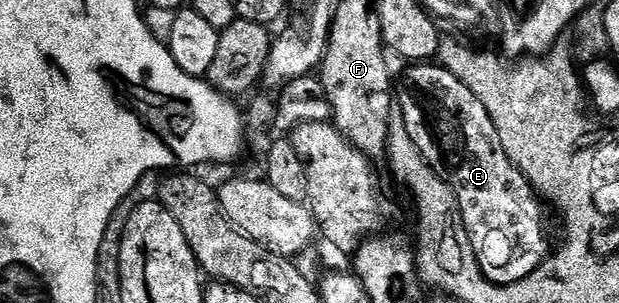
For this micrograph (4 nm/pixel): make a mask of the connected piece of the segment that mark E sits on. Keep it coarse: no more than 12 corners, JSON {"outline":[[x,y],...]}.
{"outline":[[434,61],[396,87],[488,281],[551,254],[546,211],[480,97]]}

